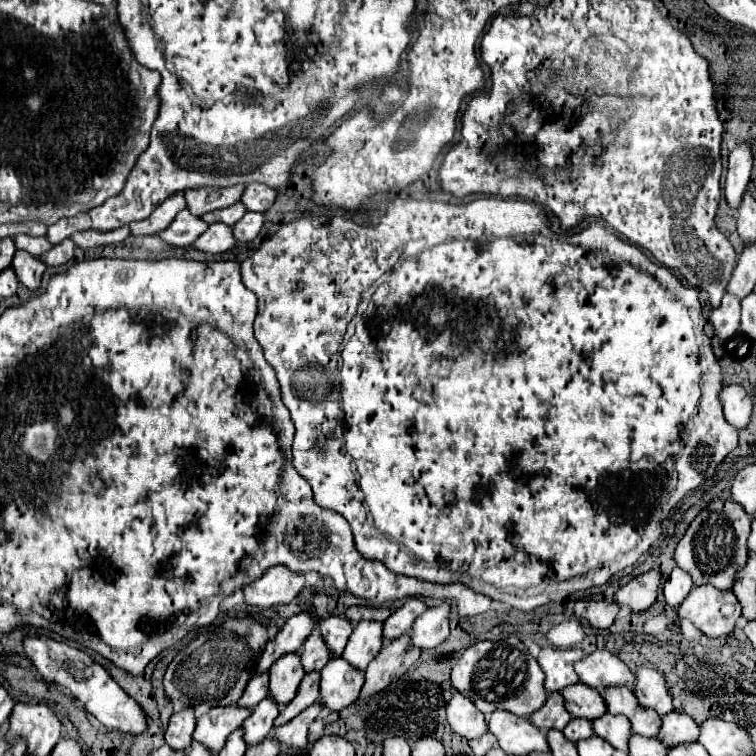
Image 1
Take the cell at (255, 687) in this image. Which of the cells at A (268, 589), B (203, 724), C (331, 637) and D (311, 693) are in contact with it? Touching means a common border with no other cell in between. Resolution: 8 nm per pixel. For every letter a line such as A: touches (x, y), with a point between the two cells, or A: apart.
A: apart
B: touches (243, 706)
C: apart
D: apart

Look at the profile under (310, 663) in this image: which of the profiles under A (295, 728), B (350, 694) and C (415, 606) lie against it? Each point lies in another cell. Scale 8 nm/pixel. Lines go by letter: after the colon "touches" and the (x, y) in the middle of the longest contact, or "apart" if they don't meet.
A: apart
B: touches (326, 664)
C: apart

